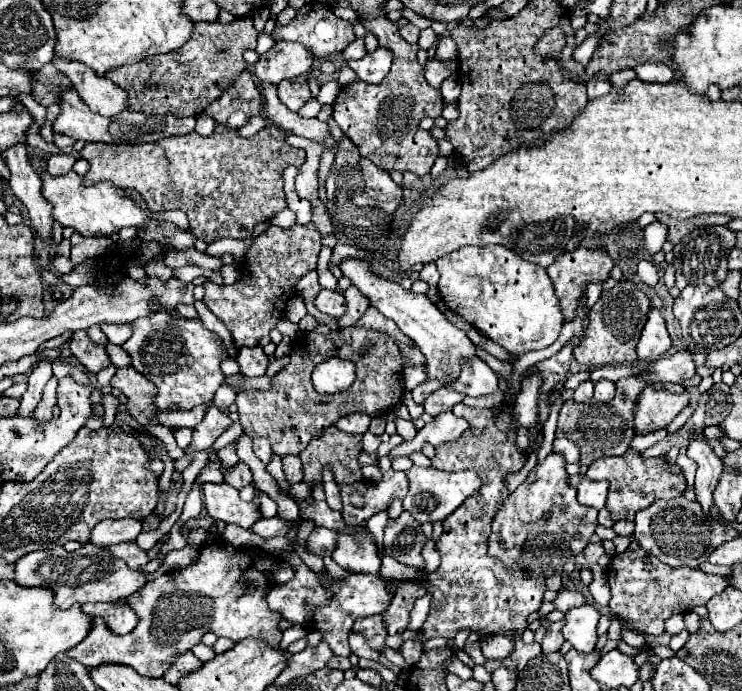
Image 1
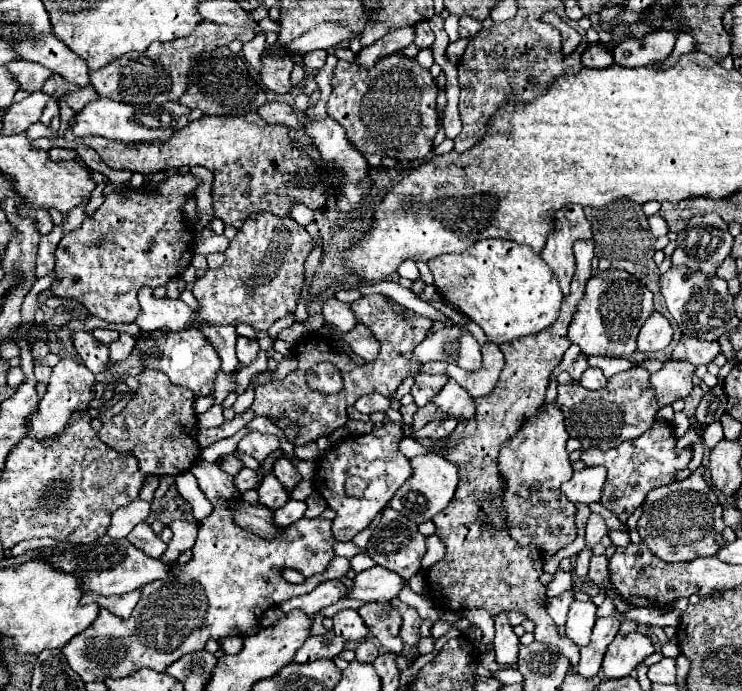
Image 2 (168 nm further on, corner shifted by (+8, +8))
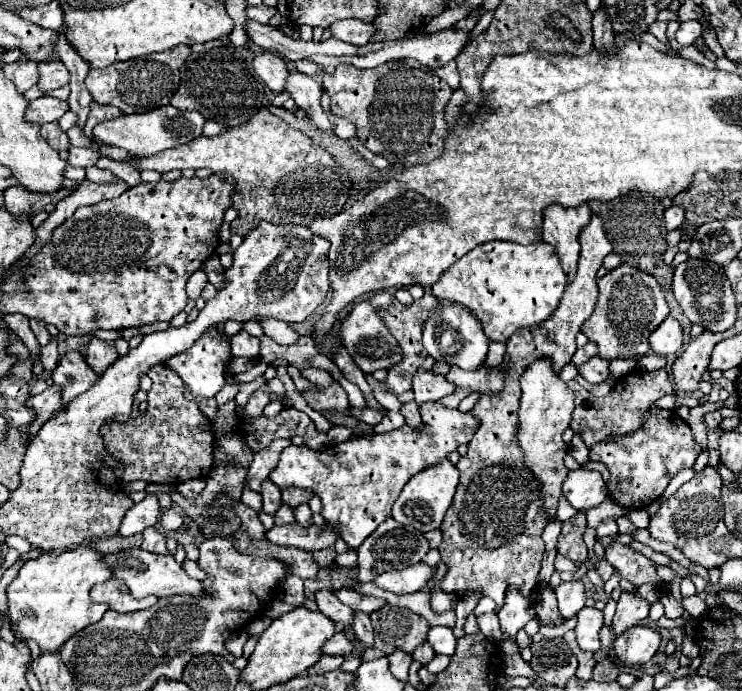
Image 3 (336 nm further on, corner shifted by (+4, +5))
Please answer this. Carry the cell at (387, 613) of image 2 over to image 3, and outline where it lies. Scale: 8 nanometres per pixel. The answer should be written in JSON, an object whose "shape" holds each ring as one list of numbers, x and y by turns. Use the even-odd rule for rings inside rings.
{"shape":[[385,605,371,613,371,623,385,645,405,653,411,653,419,643,423,643,429,631,425,617,395,605]]}

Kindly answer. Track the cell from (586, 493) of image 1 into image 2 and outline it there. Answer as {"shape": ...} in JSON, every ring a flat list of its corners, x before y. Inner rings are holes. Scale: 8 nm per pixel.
{"shape":[[603,466,583,468,583,470,575,472,573,478,561,486,561,490,573,504,577,504,577,502,583,502,583,504,601,502,605,478,607,478,607,470]]}

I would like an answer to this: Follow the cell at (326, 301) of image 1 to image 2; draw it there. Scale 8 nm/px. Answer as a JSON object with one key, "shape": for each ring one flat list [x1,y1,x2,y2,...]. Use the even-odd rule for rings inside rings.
{"shape":[[329,298,323,306,323,318,325,318,325,324,331,326,333,330,345,334,345,332,351,332,355,326,357,326,357,318,351,310,351,304,345,304,337,298]]}

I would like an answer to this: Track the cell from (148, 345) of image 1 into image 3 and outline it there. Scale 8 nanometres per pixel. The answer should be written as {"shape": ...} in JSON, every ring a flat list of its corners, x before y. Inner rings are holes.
{"shape":[[211,327,193,343,193,347,189,347,187,351,169,359,165,363,165,367,173,369,183,379,183,383,191,389,191,393,195,397,215,397,221,391,221,387,225,385,225,367,227,367,229,359,231,359,229,343,219,337,215,327]]}

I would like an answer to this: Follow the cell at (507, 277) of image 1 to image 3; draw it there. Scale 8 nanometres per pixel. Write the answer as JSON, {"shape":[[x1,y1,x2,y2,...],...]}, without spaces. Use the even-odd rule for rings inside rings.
{"shape":[[489,241,489,243,477,245,473,251,469,251,459,261,455,261,447,271,443,271,439,281,433,285,433,295,453,299,469,307,481,319,485,335,491,341,505,343,515,331,523,327,533,327,549,319,553,311,559,307,565,287,567,287,567,281,565,281,559,257,555,257,555,251,551,245,543,241,533,245,519,245,511,241]]}

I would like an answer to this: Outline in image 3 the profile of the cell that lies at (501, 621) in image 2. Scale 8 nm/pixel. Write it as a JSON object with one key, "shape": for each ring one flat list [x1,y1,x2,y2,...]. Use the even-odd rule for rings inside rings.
{"shape":[[511,587,511,591,507,591,505,605,499,609,497,615,501,621,501,631,509,637,515,637,517,631,523,629,535,617,535,607,527,603,527,599,523,599,523,595,515,591,515,587]]}

